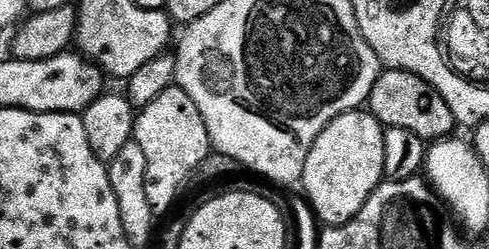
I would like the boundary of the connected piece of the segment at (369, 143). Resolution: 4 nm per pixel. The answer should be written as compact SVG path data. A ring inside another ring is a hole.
M369 111L345 113L328 127L312 143L300 188L313 210L313 216L323 226L343 225L352 220L364 207L364 203L378 190L384 180L384 135L386 129Z

